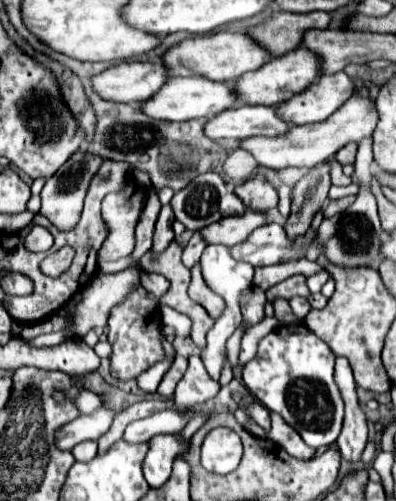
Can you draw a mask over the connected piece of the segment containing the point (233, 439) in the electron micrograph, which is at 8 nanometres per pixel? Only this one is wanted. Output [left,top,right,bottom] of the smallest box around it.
[202,428,242,472]

